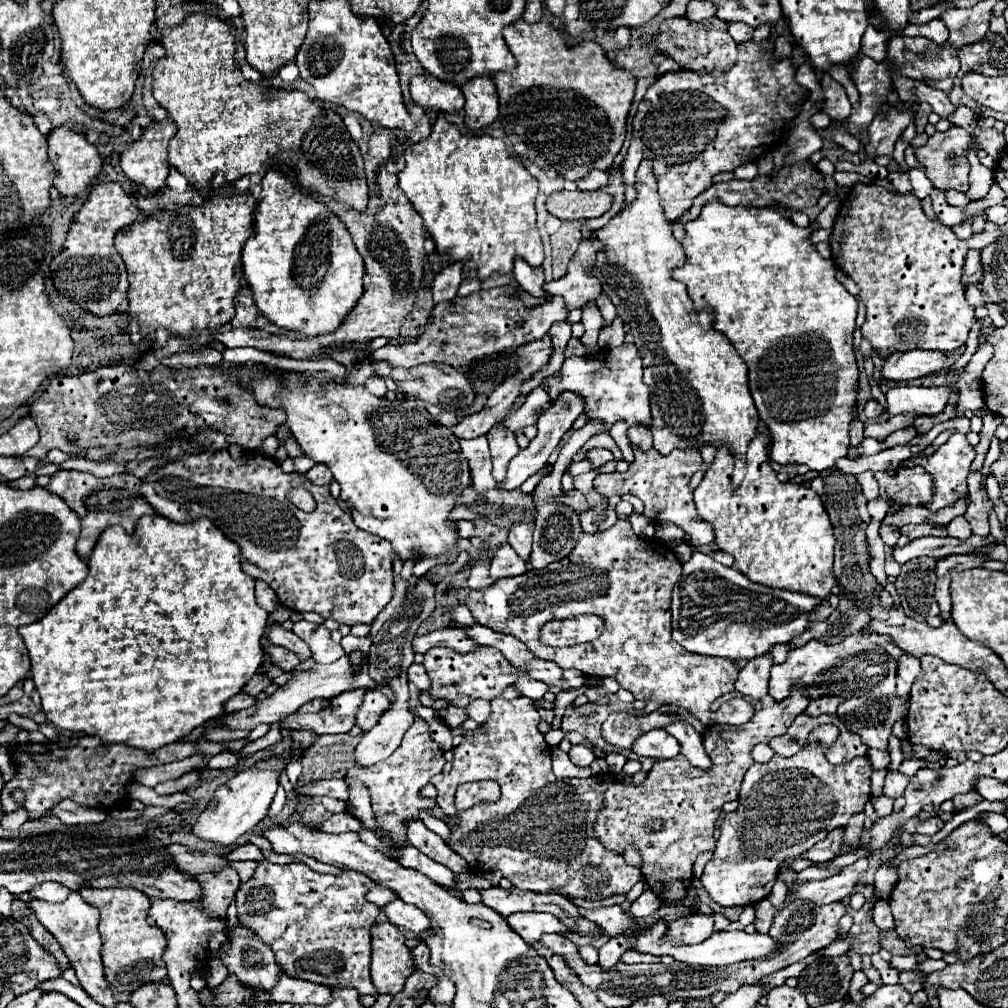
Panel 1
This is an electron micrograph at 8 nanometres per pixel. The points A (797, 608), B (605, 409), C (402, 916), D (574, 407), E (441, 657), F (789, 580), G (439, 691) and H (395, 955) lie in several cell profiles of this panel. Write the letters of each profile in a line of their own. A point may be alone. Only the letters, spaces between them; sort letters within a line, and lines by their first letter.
A
B
C
D
E G
F
H

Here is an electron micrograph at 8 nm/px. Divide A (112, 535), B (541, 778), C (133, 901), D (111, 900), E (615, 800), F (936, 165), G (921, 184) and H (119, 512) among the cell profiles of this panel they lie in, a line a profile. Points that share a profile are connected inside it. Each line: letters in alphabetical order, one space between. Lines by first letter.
A
B
C D
E
F
G
H

